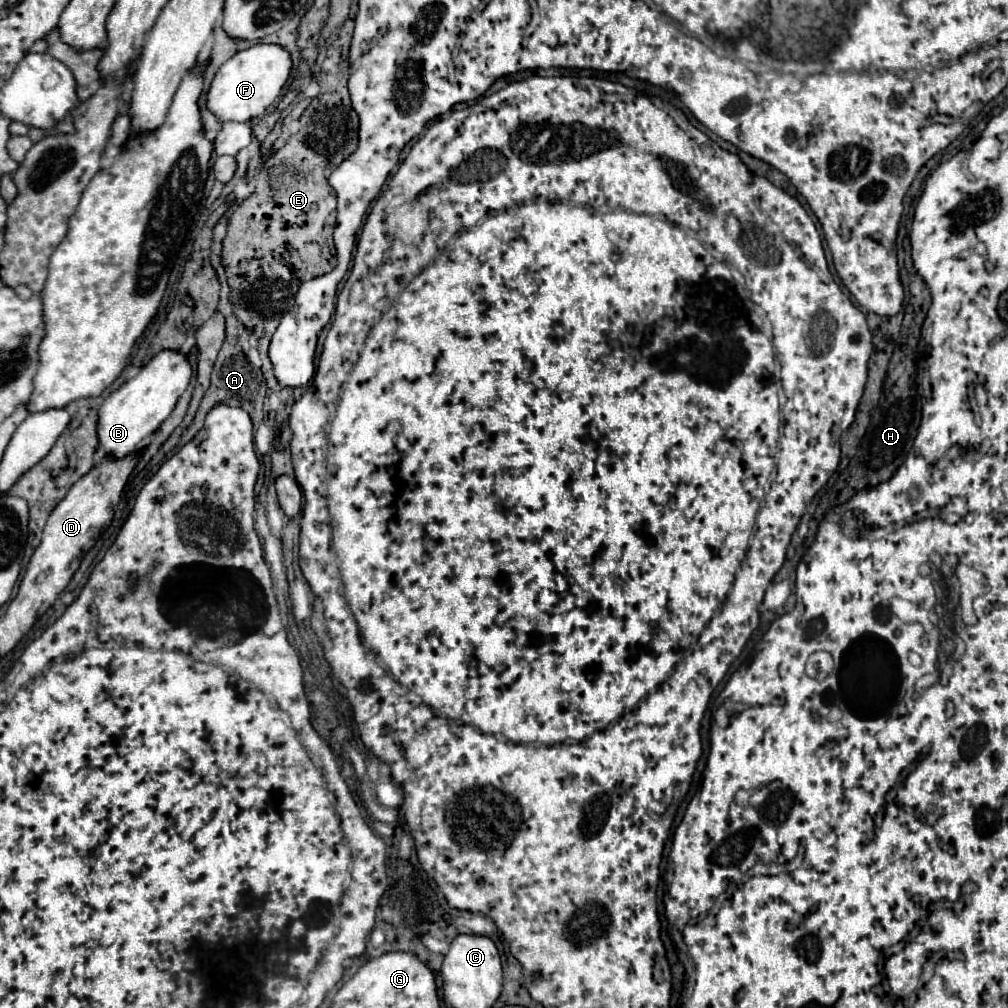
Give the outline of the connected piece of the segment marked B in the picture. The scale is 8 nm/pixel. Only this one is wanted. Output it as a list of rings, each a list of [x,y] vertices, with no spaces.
[[[162,350],[146,366],[140,368],[138,376],[114,390],[98,410],[98,450],[112,454],[114,458],[126,458],[132,452],[140,452],[158,426],[170,416],[178,398],[186,390],[192,376],[192,368],[186,356],[174,350]]]

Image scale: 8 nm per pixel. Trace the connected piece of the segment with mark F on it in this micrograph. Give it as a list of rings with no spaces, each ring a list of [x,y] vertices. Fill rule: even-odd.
[[[254,44],[242,52],[236,52],[228,62],[224,62],[214,76],[208,96],[206,108],[220,122],[248,122],[262,114],[280,94],[292,70],[290,54],[276,44]]]

